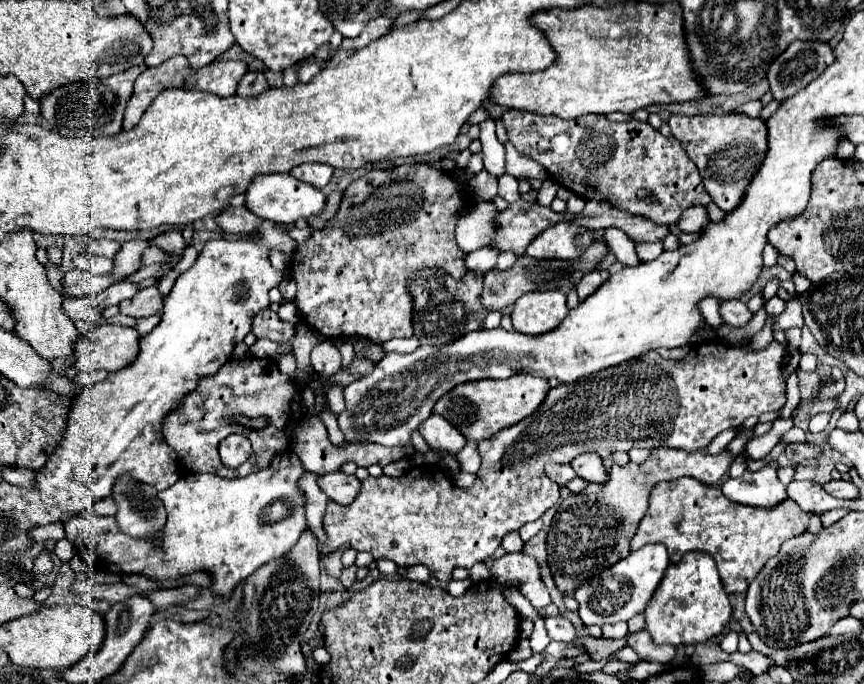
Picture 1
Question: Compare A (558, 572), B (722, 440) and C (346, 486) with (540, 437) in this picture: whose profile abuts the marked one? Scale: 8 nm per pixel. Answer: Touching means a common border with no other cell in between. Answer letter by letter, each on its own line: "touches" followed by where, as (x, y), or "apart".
A: touches (678, 448)
B: touches (720, 433)
C: touches (351, 501)

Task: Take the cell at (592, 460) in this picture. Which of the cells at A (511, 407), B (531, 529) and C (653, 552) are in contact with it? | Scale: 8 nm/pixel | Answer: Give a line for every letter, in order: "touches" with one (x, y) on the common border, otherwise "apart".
A: apart
B: apart
C: apart

